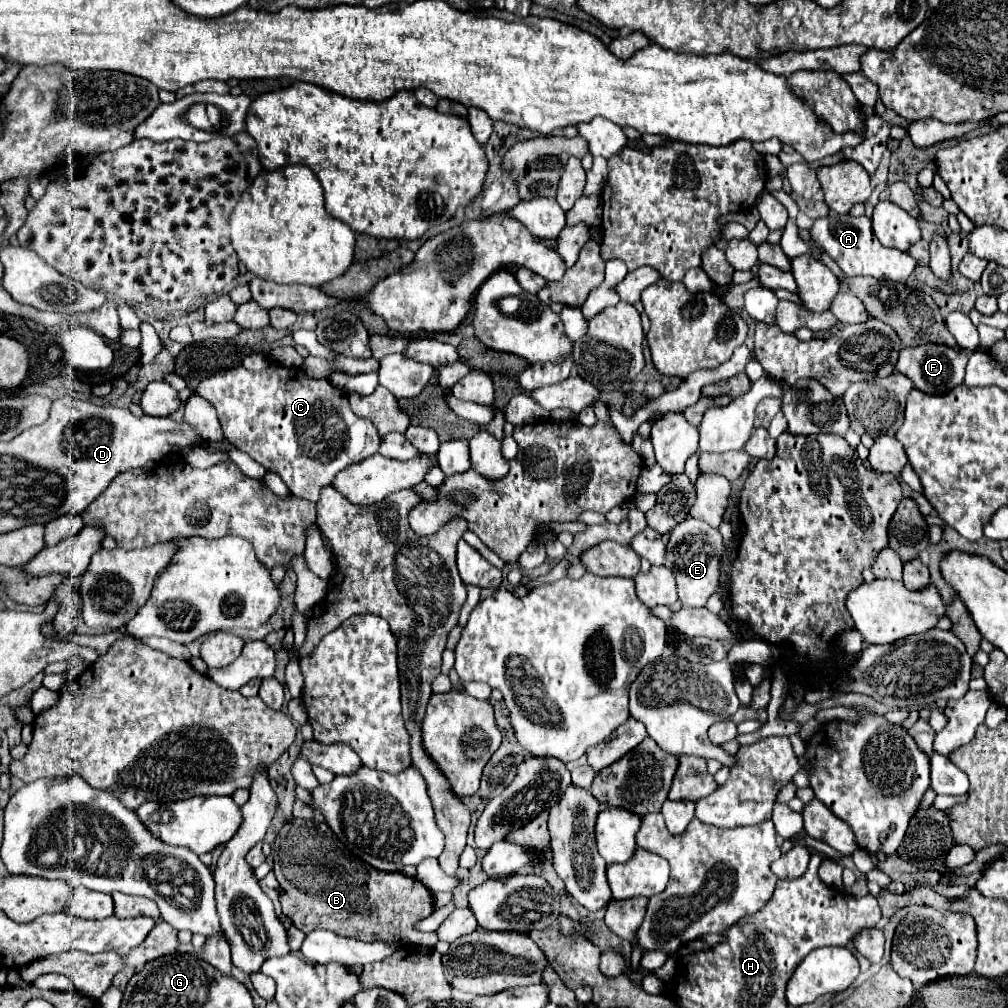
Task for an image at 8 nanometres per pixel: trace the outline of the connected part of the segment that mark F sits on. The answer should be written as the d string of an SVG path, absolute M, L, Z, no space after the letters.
M922 343L920 347L900 349L896 371L904 373L914 383L916 389L924 393L940 395L954 389L956 385L962 385L966 363L968 363L968 351L964 351L962 347L952 349L952 347L944 347L942 343Z

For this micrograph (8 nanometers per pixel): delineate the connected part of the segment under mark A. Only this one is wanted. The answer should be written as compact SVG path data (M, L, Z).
M830 213L824 219L816 219L810 233L812 233L812 239L838 263L838 267L848 277L850 275L870 275L870 277L884 279L884 281L906 281L918 265L916 259L912 259L912 255L908 255L906 251L900 251L894 247L884 247L876 239L868 217L850 217L850 215Z

